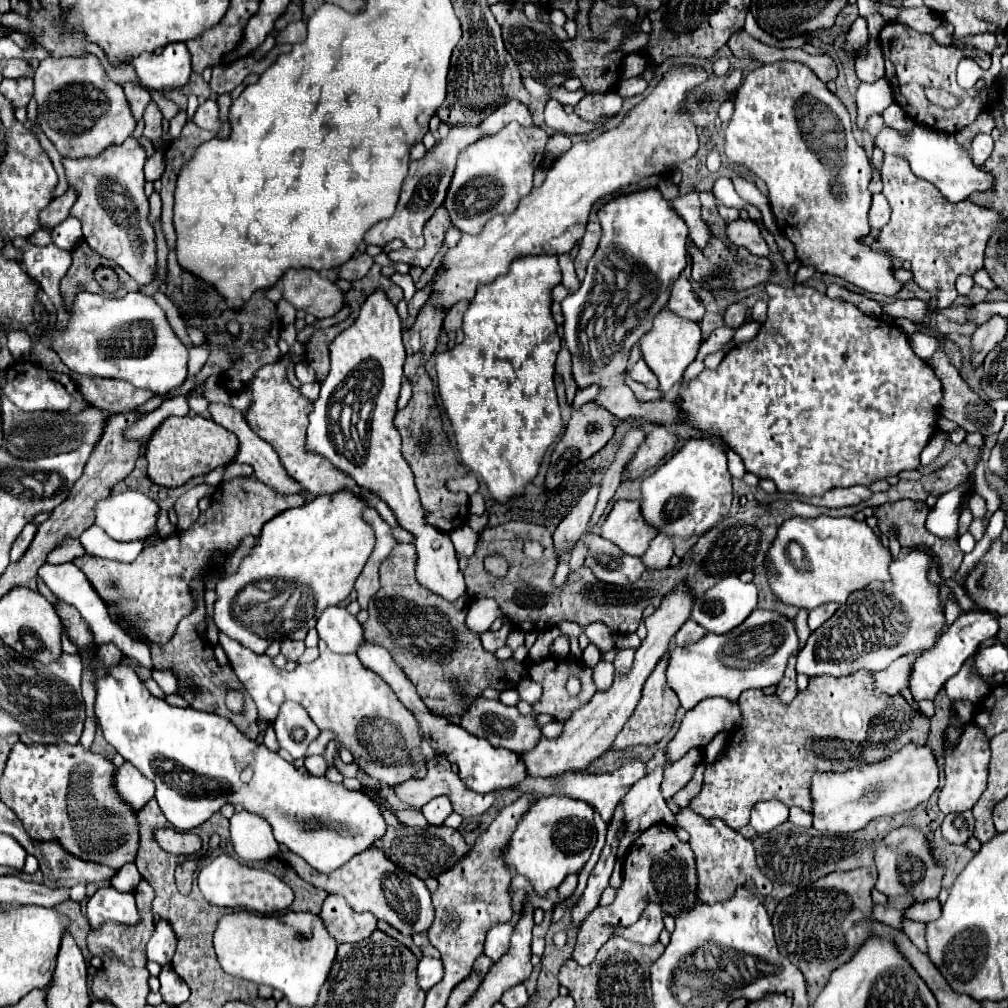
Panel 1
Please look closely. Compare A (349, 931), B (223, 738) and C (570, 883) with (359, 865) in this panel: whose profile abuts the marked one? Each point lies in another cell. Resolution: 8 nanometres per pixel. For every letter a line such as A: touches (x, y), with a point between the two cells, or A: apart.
A: touches (352, 907)
B: touches (330, 871)
C: apart

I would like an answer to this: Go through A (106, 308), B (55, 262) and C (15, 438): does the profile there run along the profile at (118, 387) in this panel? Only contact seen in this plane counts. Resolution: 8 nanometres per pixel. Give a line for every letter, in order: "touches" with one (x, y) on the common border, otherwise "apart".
A: touches (113, 378)
B: apart
C: touches (100, 409)

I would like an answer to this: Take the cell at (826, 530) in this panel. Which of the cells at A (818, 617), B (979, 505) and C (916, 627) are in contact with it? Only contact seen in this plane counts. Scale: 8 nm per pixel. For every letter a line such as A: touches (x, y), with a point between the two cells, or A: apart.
A: touches (824, 603)
B: apart
C: touches (869, 583)

